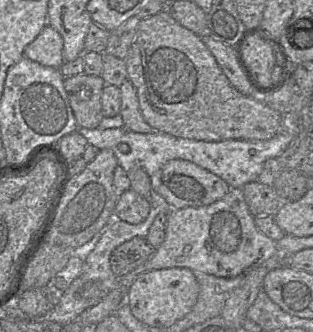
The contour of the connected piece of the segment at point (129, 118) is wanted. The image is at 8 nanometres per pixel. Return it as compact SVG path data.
M125 80L119 89L121 99L119 115L122 117L126 129L137 133L164 133L144 120L139 108L136 89L129 80Z

